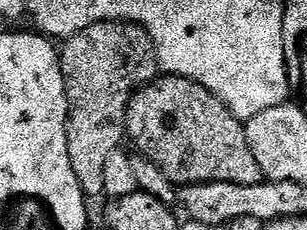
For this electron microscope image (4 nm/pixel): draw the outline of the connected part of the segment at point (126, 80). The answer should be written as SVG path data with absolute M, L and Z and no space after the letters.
M102 21L62 46L63 75L69 82L67 150L78 188L88 198L102 198L105 163L125 141L127 108L136 91L161 73L161 57L147 32L130 21Z

